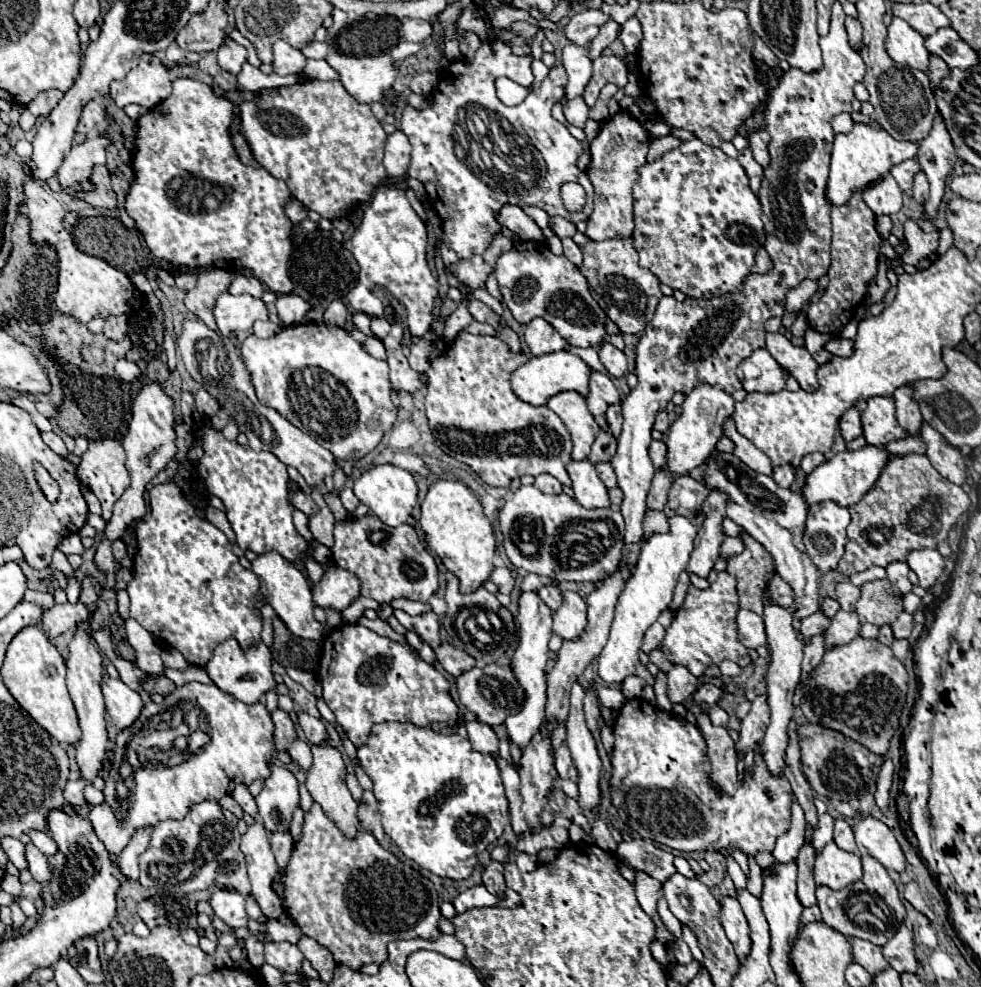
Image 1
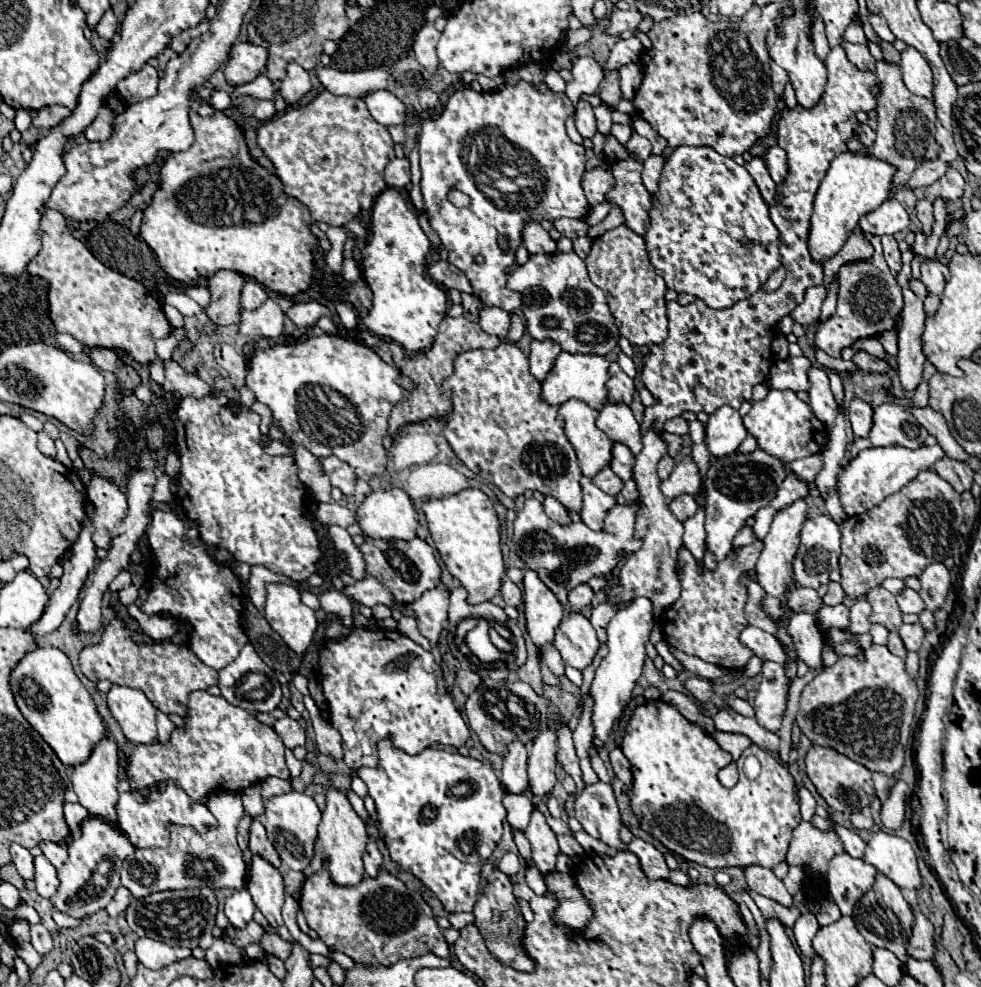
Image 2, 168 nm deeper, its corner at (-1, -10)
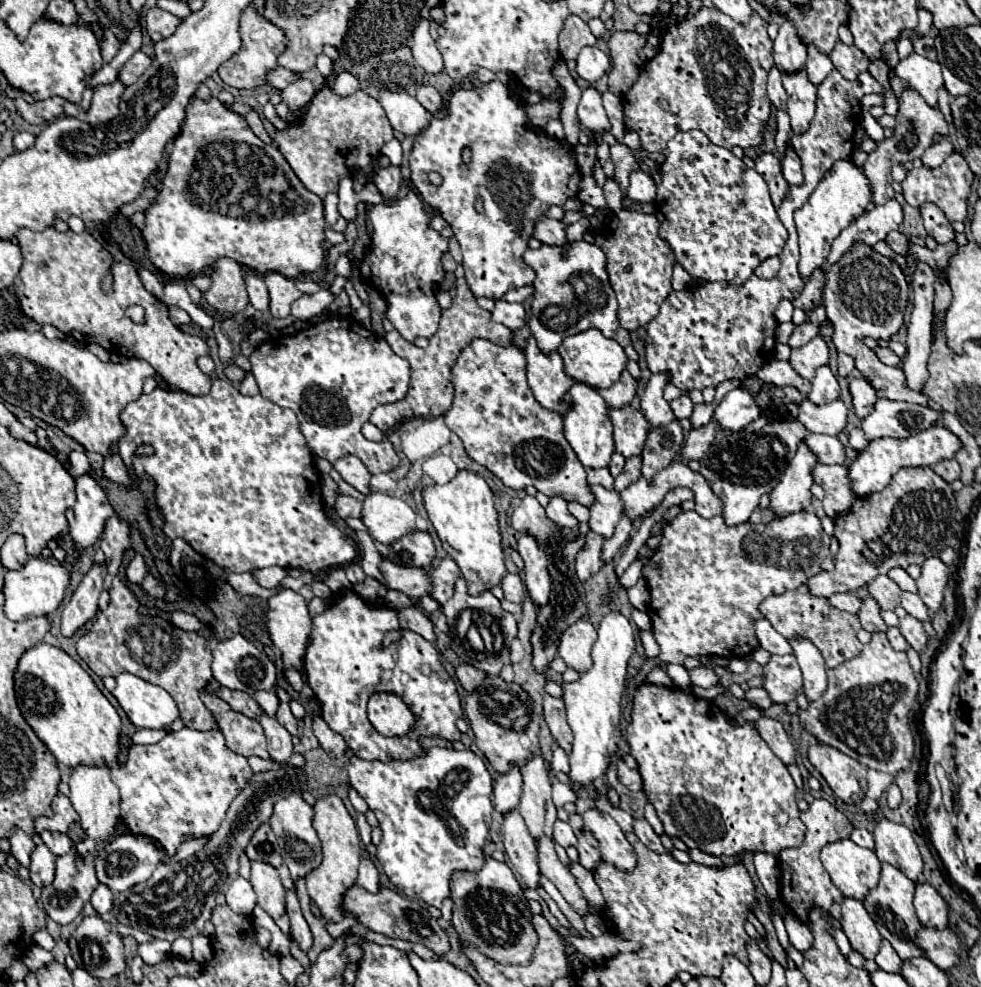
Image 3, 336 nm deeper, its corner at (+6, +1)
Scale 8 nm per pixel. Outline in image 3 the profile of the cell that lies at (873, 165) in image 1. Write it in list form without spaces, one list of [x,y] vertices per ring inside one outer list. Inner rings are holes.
[[[837,159],[833,167],[827,171],[827,175],[819,181],[815,191],[809,195],[805,205],[795,211],[795,225],[799,233],[799,249],[801,249],[801,261],[799,261],[799,273],[801,277],[809,277],[815,269],[819,269],[825,263],[825,257],[829,255],[829,245],[853,221],[853,217],[859,217],[865,213],[865,209],[871,203],[871,183],[865,177],[863,169],[855,165],[851,159]]]

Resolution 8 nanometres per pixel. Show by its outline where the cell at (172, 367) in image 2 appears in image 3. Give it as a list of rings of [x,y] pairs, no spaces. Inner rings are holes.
[[[53,227],[41,231],[19,229],[17,241],[23,251],[23,267],[15,277],[13,289],[29,319],[55,325],[79,343],[97,343],[109,353],[145,359],[171,387],[177,387],[179,391],[189,395],[209,393],[211,377],[195,363],[199,355],[209,355],[207,343],[183,333],[169,321],[167,307],[143,287],[133,265],[115,263],[101,243],[97,243],[87,231],[57,233]],[[109,273],[111,281],[107,283],[105,277]],[[129,305],[141,305],[145,309],[145,327],[135,327],[125,317]]]

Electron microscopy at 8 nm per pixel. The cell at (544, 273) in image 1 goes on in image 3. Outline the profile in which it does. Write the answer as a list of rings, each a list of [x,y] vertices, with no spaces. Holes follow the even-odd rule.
[[[573,241],[573,243],[565,243],[565,245],[543,243],[539,249],[527,249],[523,253],[523,261],[535,271],[531,317],[527,323],[543,353],[555,351],[565,337],[577,335],[587,329],[599,329],[605,337],[615,337],[615,331],[619,327],[617,299],[615,299],[615,293],[609,285],[609,277],[605,271],[605,253],[597,245],[591,245],[587,241]]]

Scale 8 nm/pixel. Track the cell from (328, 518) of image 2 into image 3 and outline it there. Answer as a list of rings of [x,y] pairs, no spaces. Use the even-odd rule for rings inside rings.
[[[337,495],[335,497],[335,511],[339,517],[361,517],[361,501],[347,497],[347,495]]]

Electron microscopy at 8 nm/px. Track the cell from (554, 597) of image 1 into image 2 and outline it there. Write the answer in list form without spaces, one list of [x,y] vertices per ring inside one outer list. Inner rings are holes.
[[[578,584],[570,594],[568,594],[568,600],[572,604],[574,610],[582,610],[584,606],[588,606],[594,598],[594,590],[588,586],[588,584]]]

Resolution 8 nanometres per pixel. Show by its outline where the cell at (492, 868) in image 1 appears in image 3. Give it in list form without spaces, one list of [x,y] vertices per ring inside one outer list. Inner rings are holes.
[[[487,859],[481,871],[477,873],[455,873],[451,885],[451,899],[455,903],[453,909],[453,927],[459,933],[459,939],[479,949],[483,955],[497,963],[513,963],[513,965],[529,965],[537,947],[537,933],[531,927],[531,911],[527,909],[527,899],[523,897],[523,889],[519,887],[513,871],[507,863],[499,863],[495,859]]]

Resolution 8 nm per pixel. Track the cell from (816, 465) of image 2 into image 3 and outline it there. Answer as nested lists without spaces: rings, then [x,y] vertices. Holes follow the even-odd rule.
[[[809,433],[803,443],[823,465],[843,465],[845,463],[845,447],[839,443],[837,437]]]

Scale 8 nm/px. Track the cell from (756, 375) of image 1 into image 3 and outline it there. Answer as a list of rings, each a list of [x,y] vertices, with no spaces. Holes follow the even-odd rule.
[[[815,337],[807,345],[793,349],[789,357],[789,363],[793,365],[793,369],[807,381],[811,381],[815,369],[821,365],[827,365],[827,361],[829,361],[829,351],[821,337]]]

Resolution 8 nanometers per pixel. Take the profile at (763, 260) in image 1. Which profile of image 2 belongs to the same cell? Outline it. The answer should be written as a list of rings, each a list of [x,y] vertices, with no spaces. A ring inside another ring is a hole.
[[[778,268],[778,270],[774,270],[772,274],[770,274],[770,278],[768,278],[768,282],[764,284],[764,290],[778,290],[780,288],[780,284],[782,284],[782,280],[784,280],[784,268]]]

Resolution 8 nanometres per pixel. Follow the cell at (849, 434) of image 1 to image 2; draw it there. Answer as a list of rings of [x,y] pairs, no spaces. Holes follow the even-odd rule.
[[[854,398],[848,406],[848,418],[852,424],[852,430],[860,438],[868,438],[868,432],[872,428],[872,406],[860,398]]]

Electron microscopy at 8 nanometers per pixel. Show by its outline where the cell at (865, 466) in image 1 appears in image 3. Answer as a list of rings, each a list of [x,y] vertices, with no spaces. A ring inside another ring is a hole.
[[[943,425],[915,433],[913,437],[907,437],[907,439],[891,439],[891,437],[875,439],[863,451],[859,451],[859,455],[849,465],[847,477],[851,481],[851,491],[857,497],[865,497],[869,493],[881,491],[889,485],[891,477],[901,467],[925,467],[925,465],[935,465],[937,461],[943,461],[943,459],[953,459],[959,447],[961,447],[961,441],[957,441],[957,437],[949,433],[949,429],[945,429]]]

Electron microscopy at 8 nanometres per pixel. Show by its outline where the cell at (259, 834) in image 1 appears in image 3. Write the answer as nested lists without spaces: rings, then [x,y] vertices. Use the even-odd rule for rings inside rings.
[[[251,861],[249,881],[257,893],[257,905],[273,919],[281,917],[285,913],[285,889],[281,885],[277,869],[263,861]]]

